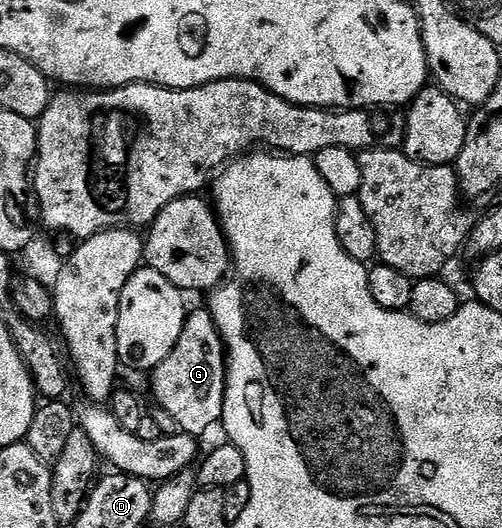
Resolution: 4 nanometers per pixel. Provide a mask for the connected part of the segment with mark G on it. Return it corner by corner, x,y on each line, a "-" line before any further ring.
207,307
196,308
187,313
182,326
182,338
178,338
178,346
166,354
166,358
153,368
150,373
152,379
152,396
155,403
177,424
179,431
188,433
194,437
203,437
203,432
208,432
212,427
219,425
224,419
224,391
226,390
226,378
228,377
228,361
224,340
220,337
218,326
214,322
211,311

